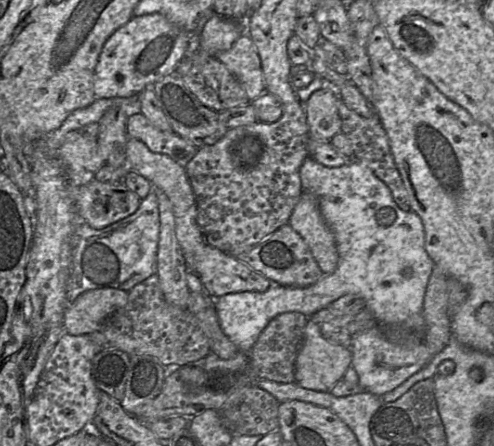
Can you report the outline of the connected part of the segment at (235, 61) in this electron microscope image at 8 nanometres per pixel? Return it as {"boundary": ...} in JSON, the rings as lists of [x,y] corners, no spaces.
{"boundary":[[[246,32],[228,50],[218,54],[217,58],[240,82],[251,101],[265,93],[261,60]]]}

